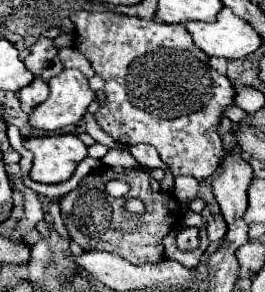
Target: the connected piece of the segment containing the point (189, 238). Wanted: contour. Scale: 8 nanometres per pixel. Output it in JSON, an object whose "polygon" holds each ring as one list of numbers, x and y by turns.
{"polygon":[[185,227,177,233,179,251,195,251,199,247,199,231,197,227]]}

